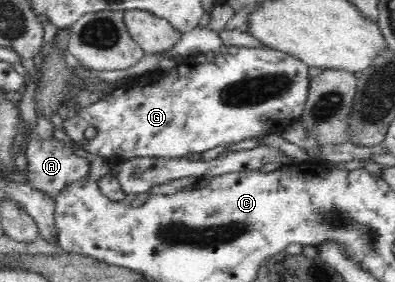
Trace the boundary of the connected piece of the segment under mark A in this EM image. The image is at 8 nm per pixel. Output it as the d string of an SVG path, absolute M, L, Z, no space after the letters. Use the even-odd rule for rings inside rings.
M33 138L26 144L25 155L28 161L26 183L45 192L47 196L54 198L68 183L89 176L91 161L87 157L77 155L66 141Z

